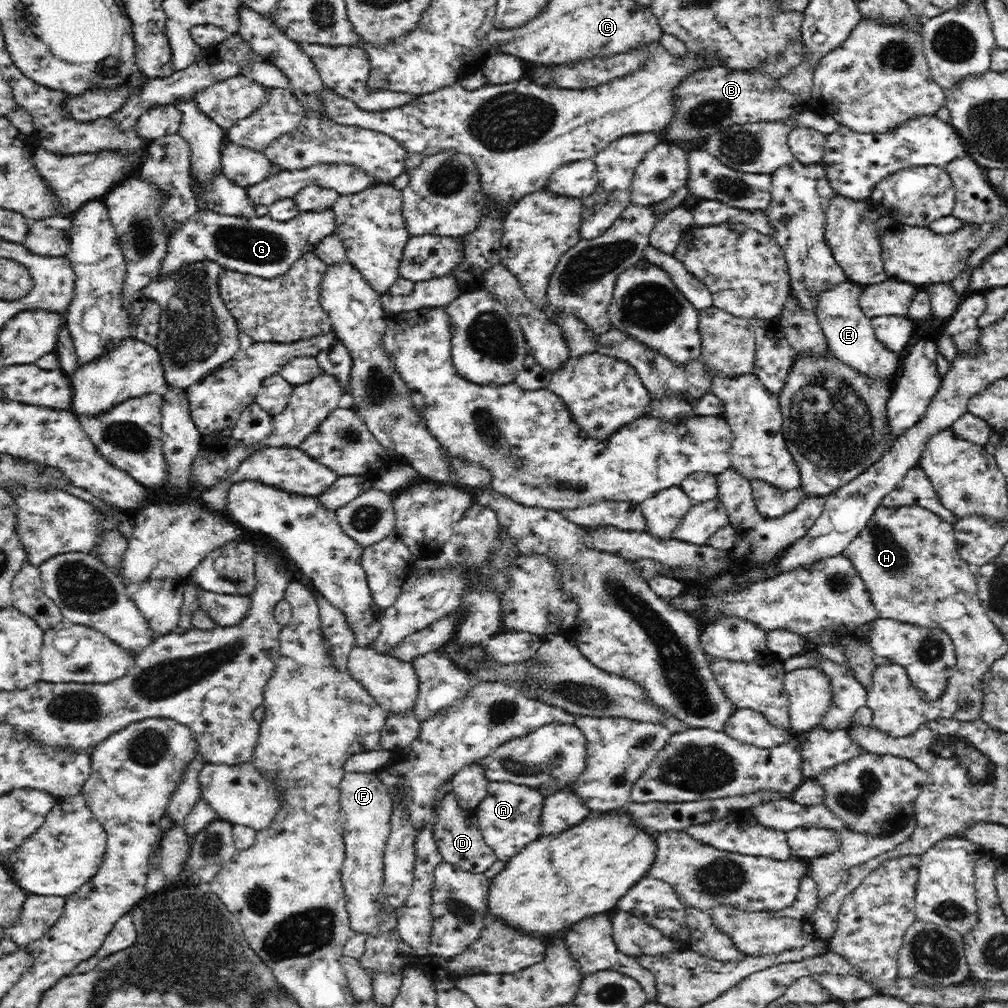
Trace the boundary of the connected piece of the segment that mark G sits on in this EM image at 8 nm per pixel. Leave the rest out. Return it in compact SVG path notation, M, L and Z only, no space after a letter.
M198 208L171 232L166 256L158 266L158 278L164 281L166 277L172 277L182 266L208 259L244 274L273 279L286 274L298 258L308 250L314 250L324 237L332 235L332 230L332 210L324 213L300 212L298 216L280 222L269 214L244 218L241 215L220 214Z

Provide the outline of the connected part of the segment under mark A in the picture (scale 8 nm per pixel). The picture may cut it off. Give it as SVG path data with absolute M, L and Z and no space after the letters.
M489 782L487 789L486 796L474 810L475 820L486 845L498 856L498 860L508 862L541 837L538 818L545 798L534 787L515 782Z

